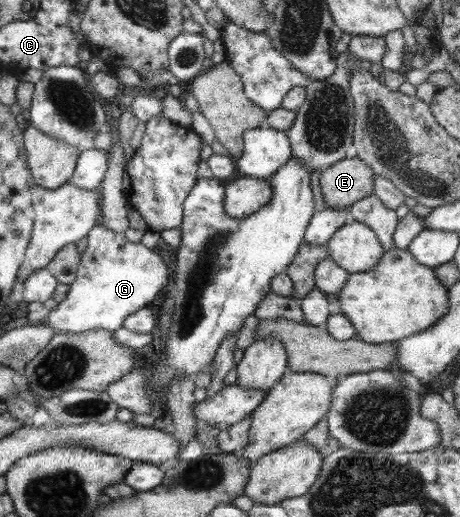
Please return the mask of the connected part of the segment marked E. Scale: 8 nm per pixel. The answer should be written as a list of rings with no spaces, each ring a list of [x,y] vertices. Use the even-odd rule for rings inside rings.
[[[356,156],[334,162],[318,178],[325,208],[344,210],[374,190],[374,172]]]

